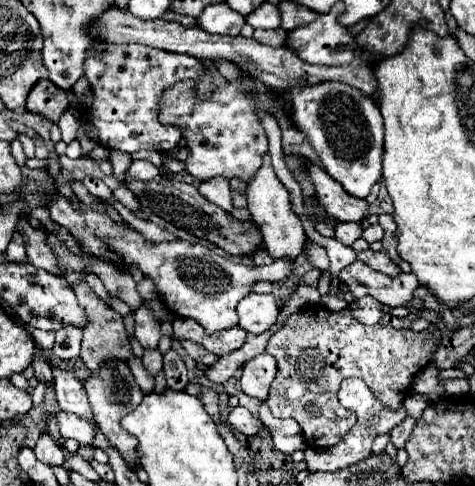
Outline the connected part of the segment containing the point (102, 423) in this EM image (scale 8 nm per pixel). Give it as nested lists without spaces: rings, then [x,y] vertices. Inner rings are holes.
[[[106,360],[100,366],[100,372],[90,372],[90,376],[86,376],[82,380],[82,384],[84,384],[84,390],[88,394],[88,400],[90,400],[90,406],[92,406],[92,412],[94,412],[94,418],[96,418],[100,430],[106,434],[110,444],[120,450],[124,460],[134,468],[140,462],[138,452],[136,452],[136,438],[132,434],[124,432],[124,428],[120,426],[120,420],[128,412],[132,412],[142,400],[142,390],[134,380],[132,370],[122,360]]]

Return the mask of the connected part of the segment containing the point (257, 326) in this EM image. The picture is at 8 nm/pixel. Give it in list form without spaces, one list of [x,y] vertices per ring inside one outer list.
[[[250,292],[246,298],[238,302],[240,324],[250,334],[260,334],[268,330],[278,316],[278,304],[272,294],[256,294]]]

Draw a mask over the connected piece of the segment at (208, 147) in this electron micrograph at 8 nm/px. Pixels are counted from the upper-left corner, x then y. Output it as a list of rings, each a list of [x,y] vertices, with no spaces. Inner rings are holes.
[[[178,82],[170,86],[162,96],[160,122],[182,128],[182,134],[192,152],[186,160],[186,172],[198,180],[208,180],[212,176],[238,176],[248,182],[260,168],[262,154],[268,152],[266,132],[256,118],[254,102],[230,82],[216,88],[212,98],[206,102],[196,98],[194,82]]]

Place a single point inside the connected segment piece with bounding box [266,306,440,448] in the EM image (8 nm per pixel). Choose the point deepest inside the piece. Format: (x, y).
(315, 350)

